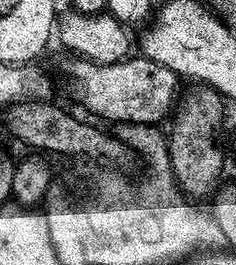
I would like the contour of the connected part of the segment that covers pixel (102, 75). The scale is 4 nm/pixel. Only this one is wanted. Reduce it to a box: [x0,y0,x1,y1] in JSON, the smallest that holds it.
[68,55,182,126]

